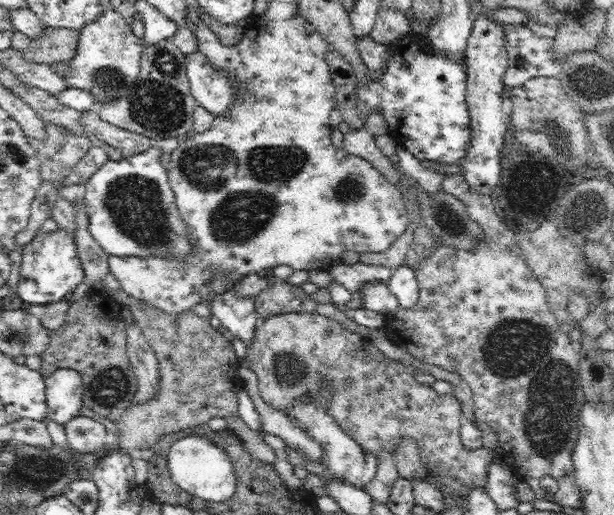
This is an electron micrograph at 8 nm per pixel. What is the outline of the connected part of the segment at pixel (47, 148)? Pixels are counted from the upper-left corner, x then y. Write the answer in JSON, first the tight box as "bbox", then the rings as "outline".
{"bbox":[27,124,92,182],"outline":[[[45,124],[47,136],[42,141],[27,138],[35,149],[42,182],[65,180],[92,147],[90,137],[71,133],[59,125]]]}

